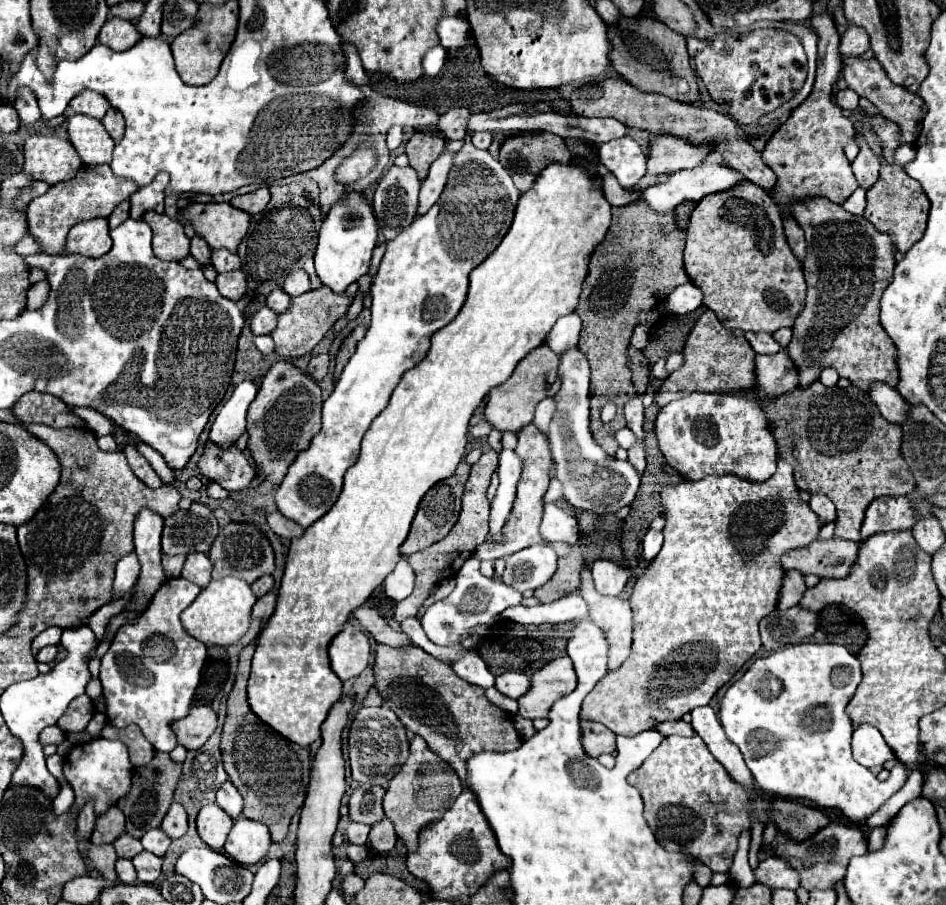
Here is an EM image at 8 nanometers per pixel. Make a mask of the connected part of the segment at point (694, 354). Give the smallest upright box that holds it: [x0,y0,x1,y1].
[656,310,753,408]

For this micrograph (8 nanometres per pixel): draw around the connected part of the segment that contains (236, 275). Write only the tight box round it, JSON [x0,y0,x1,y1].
[215,270,245,300]

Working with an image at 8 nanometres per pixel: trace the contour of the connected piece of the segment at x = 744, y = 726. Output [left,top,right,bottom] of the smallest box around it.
[719,642,907,822]

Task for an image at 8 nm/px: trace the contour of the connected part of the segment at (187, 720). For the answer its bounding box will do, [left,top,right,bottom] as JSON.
[173,706,217,750]

